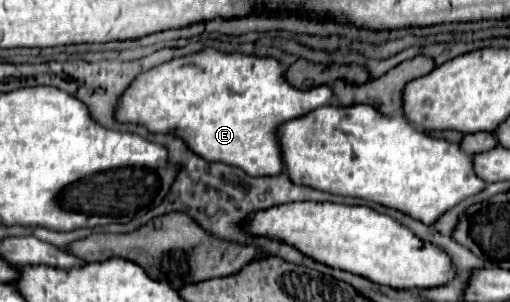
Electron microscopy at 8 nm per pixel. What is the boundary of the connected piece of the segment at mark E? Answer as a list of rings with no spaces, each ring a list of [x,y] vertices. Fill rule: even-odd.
[[[216,49],[192,53],[182,59],[162,63],[148,73],[140,73],[136,81],[124,91],[120,109],[116,109],[116,121],[144,125],[150,133],[172,133],[186,141],[192,153],[202,155],[206,161],[220,161],[244,169],[252,177],[278,175],[282,171],[282,155],[276,141],[276,127],[308,111],[328,105],[332,101],[330,87],[318,87],[298,91],[284,79],[284,67],[274,59],[262,59],[254,55],[226,55]]]

